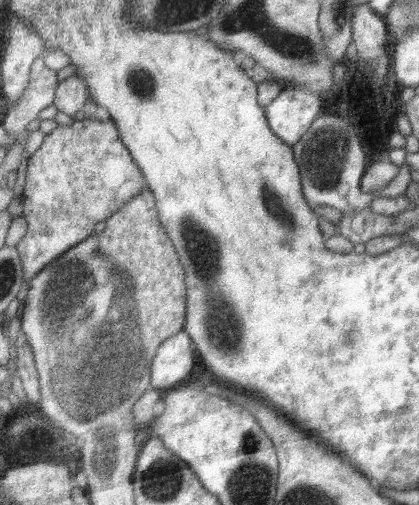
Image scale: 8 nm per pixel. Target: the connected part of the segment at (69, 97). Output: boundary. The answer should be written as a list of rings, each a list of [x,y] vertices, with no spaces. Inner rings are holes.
[[[77,74],[62,81],[56,104],[61,112],[75,116],[79,111],[87,109],[90,99],[91,92],[87,81]]]

